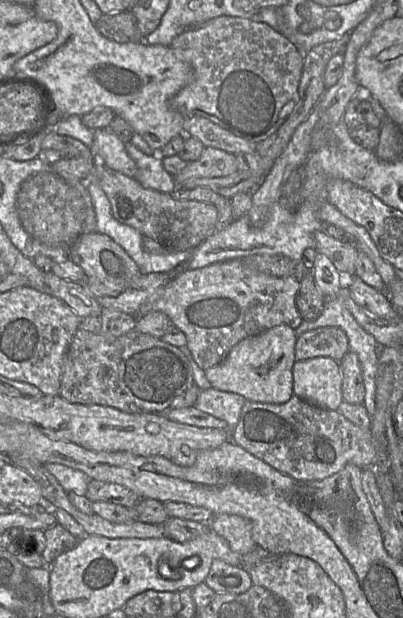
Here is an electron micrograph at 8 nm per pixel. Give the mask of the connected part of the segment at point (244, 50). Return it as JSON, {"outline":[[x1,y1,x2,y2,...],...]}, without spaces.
{"outline":[[221,16,203,25,188,28,171,42,170,48,179,59,189,64,194,72,193,79,169,101,169,107,172,110,186,117,200,116,207,118,235,135,258,144,277,132,280,126,291,116,299,101,299,85,303,73,304,54,285,36,265,23,253,22,237,17]]}

